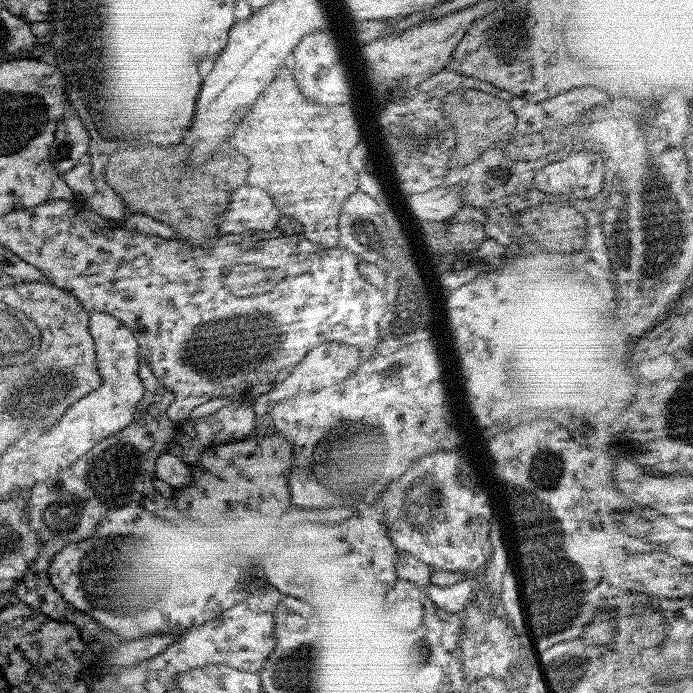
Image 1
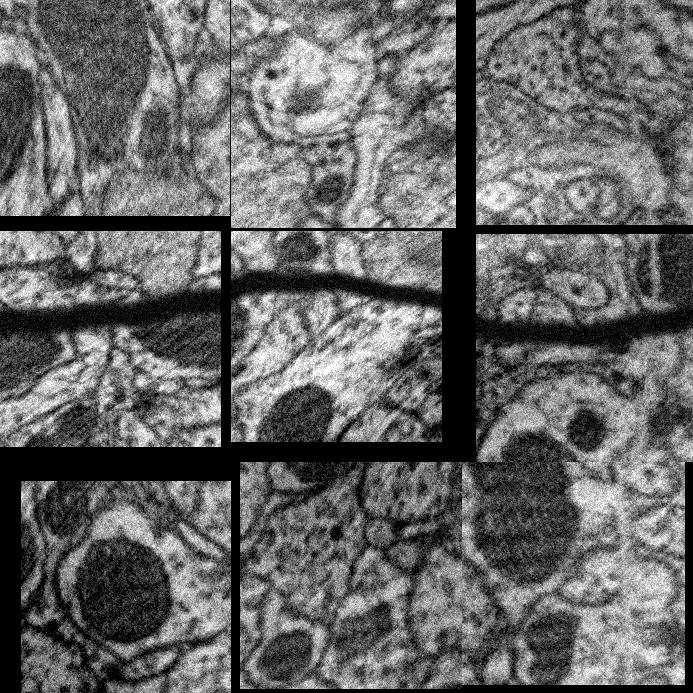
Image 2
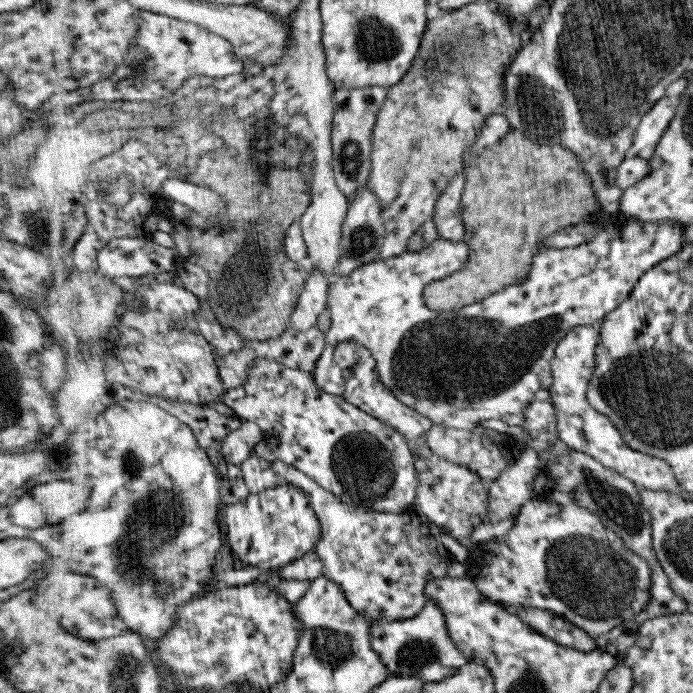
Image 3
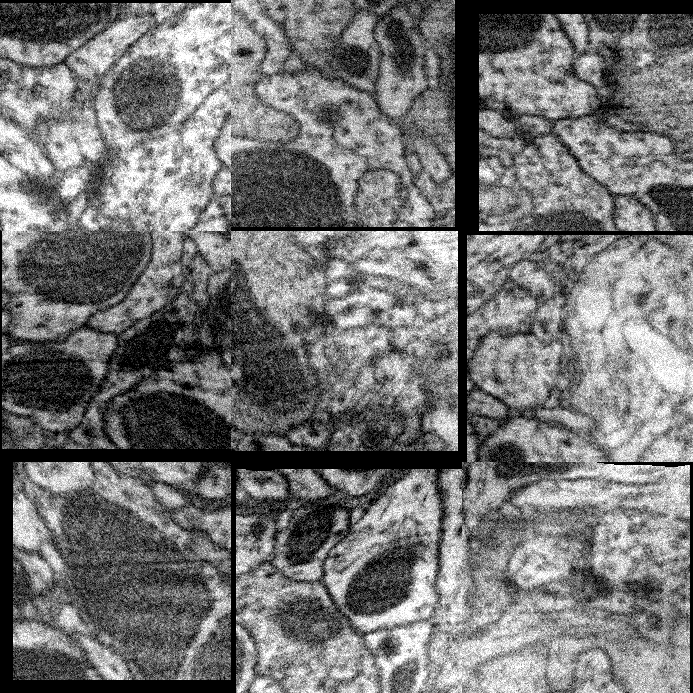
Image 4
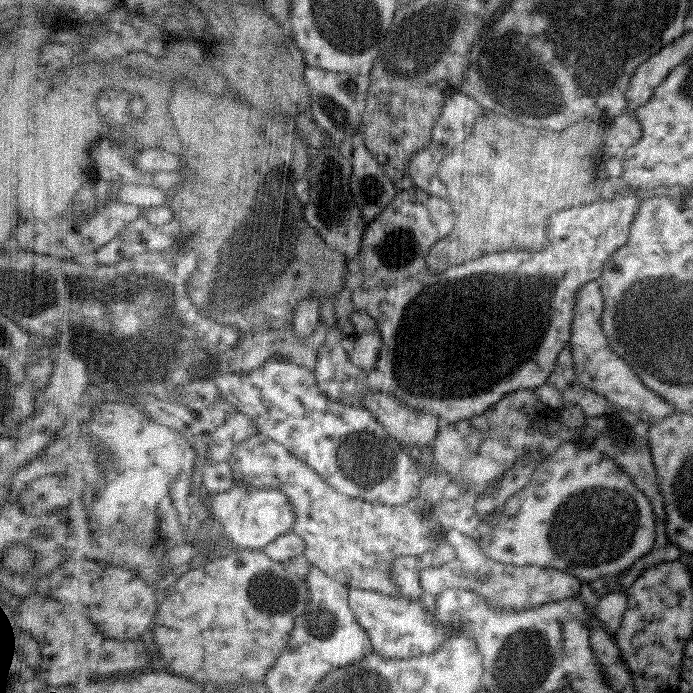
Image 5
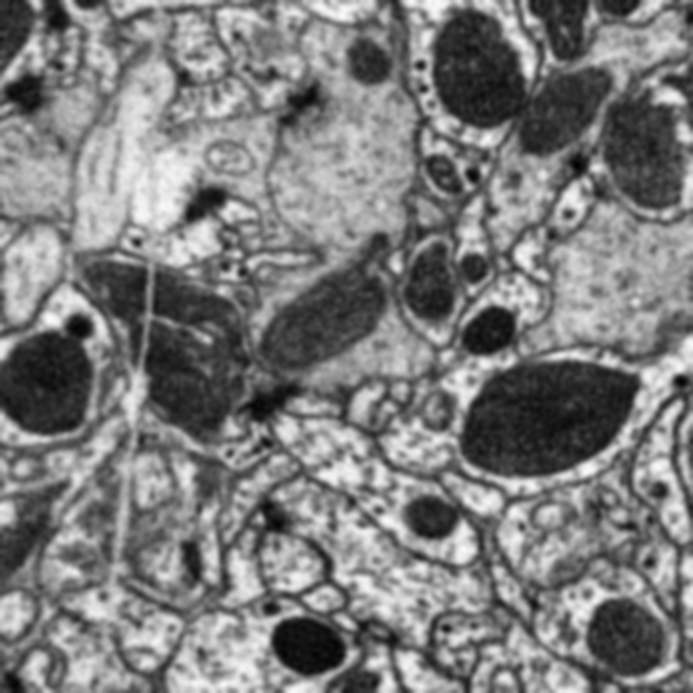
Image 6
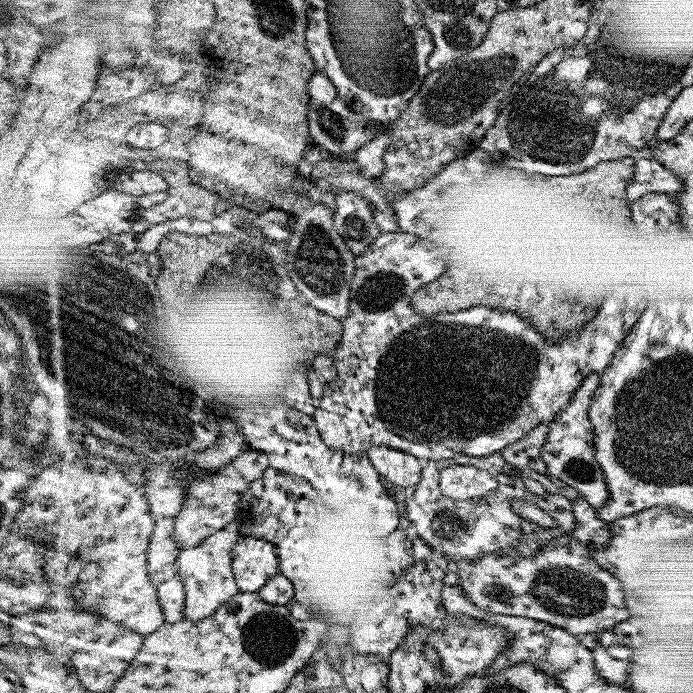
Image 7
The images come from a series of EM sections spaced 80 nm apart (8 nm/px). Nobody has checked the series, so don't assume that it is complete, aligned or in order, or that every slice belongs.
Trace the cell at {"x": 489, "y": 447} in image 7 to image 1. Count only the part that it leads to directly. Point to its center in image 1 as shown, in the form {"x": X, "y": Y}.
{"x": 207, "y": 347}

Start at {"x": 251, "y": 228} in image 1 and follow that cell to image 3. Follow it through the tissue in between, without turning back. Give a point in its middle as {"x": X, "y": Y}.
{"x": 445, "y": 214}

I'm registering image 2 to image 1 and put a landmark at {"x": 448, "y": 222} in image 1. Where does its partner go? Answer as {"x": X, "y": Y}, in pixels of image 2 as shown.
{"x": 495, "y": 218}

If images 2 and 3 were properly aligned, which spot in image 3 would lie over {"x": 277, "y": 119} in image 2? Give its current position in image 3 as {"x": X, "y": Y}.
{"x": 401, "y": 63}

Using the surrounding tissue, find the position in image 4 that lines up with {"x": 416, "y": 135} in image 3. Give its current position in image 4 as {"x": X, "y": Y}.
{"x": 333, "y": 683}

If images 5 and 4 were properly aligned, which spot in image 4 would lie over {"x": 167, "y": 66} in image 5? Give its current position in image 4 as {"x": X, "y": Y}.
{"x": 550, "y": 618}

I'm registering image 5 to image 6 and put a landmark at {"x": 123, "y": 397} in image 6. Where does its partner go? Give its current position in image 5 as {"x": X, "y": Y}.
{"x": 52, "y": 383}

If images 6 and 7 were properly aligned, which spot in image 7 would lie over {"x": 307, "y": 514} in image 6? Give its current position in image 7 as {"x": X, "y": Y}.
{"x": 275, "y": 505}

